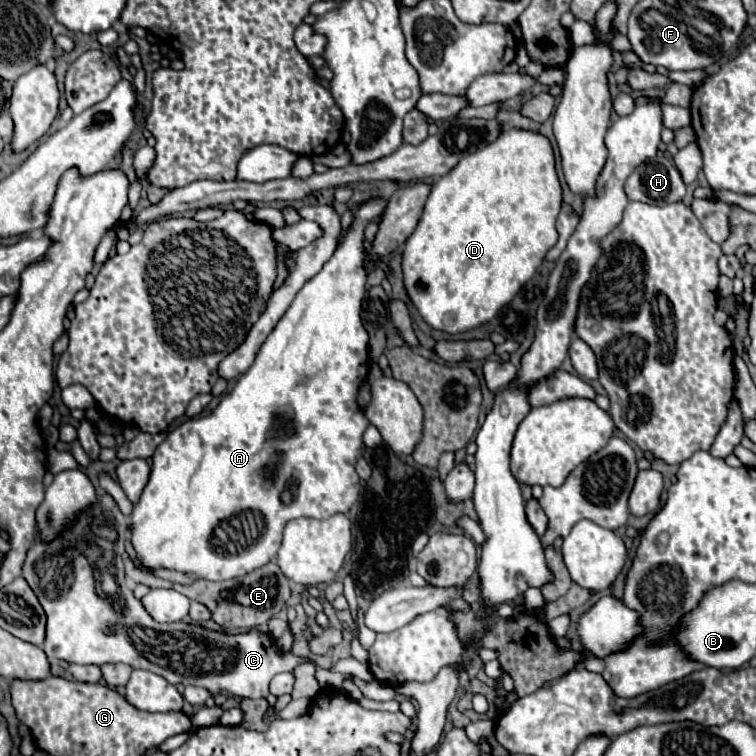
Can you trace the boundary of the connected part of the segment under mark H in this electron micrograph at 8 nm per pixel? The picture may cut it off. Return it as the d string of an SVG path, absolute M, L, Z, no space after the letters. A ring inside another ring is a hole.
M655 157L633 169L625 181L625 195L631 201L665 205L685 197L685 183L669 159Z

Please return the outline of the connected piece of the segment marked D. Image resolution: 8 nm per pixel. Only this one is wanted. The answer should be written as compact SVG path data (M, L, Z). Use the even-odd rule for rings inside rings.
M505 129L497 141L489 143L483 149L477 149L473 155L465 155L455 169L451 169L447 175L439 177L433 183L433 189L429 193L429 199L425 203L423 209L423 217L417 225L417 229L413 231L413 235L405 241L403 247L403 257L401 257L401 269L403 269L403 285L405 291L411 299L411 303L415 305L417 313L423 317L423 321L437 331L445 331L449 335L457 335L463 331L471 331L479 325L485 325L487 321L491 321L497 311L507 305L517 291L535 275L537 267L541 265L541 261L545 259L545 253L557 243L557 231L555 231L555 219L557 213L561 209L561 183L557 179L557 171L555 171L555 157L553 157L553 147L549 143L547 137L543 137L541 133L533 133L533 131L523 131L523 129Z

